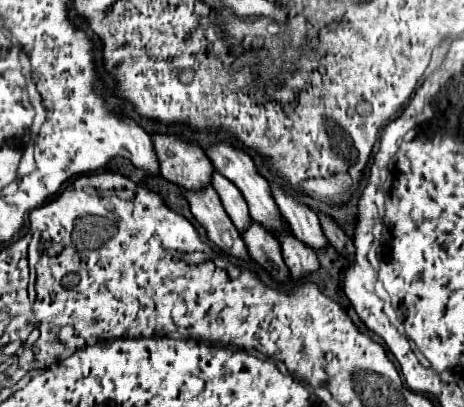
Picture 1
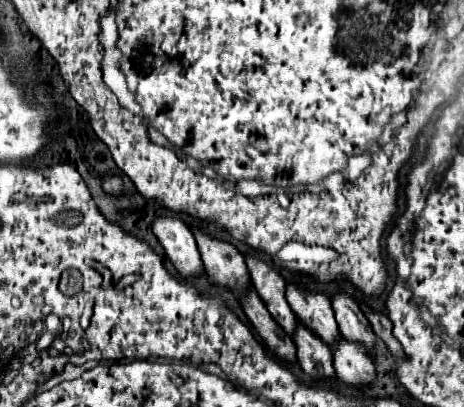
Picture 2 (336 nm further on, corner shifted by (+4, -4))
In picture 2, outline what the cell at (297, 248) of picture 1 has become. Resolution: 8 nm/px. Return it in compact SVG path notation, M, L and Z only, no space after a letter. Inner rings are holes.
M338 336L332 344L332 358L338 378L346 384L360 386L374 380L374 366L370 362L370 356L366 354L366 348L360 342Z

